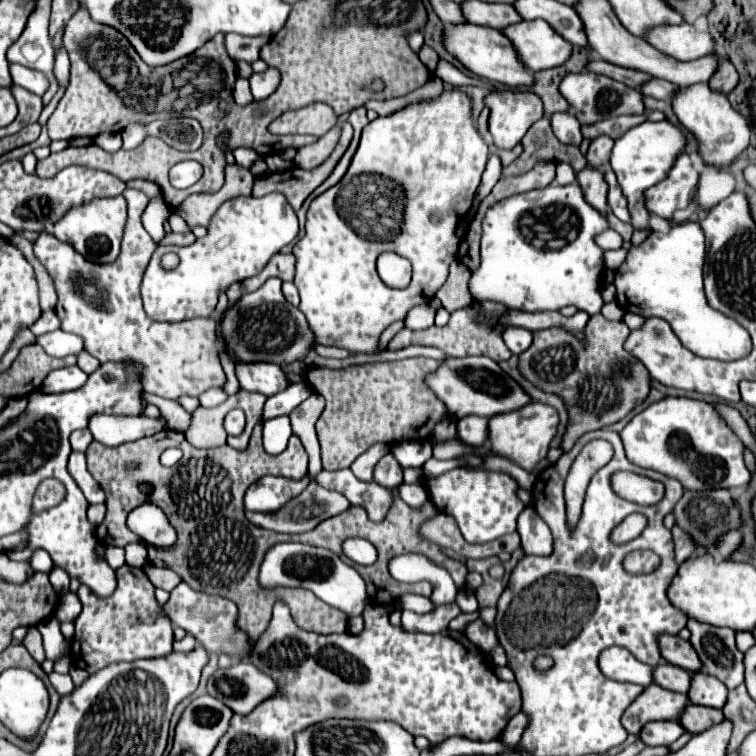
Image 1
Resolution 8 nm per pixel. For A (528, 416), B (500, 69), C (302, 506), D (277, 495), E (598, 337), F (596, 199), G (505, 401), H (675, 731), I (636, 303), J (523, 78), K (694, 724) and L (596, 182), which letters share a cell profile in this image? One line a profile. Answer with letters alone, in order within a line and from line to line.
A
B J
C
D
E
F L
G
H
I
K

